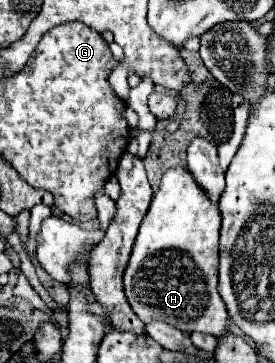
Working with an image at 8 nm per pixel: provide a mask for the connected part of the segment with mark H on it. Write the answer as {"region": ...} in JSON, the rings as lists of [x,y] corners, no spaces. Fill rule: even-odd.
{"region":[[[183,168],[167,170],[141,222],[137,240],[133,244],[133,252],[123,272],[123,288],[125,288],[127,302],[131,304],[133,312],[141,318],[143,324],[147,324],[147,320],[163,320],[187,334],[205,332],[215,338],[223,338],[229,334],[227,308],[217,292],[219,226],[221,226],[219,208],[207,200],[207,194],[191,178],[191,174]]]}

